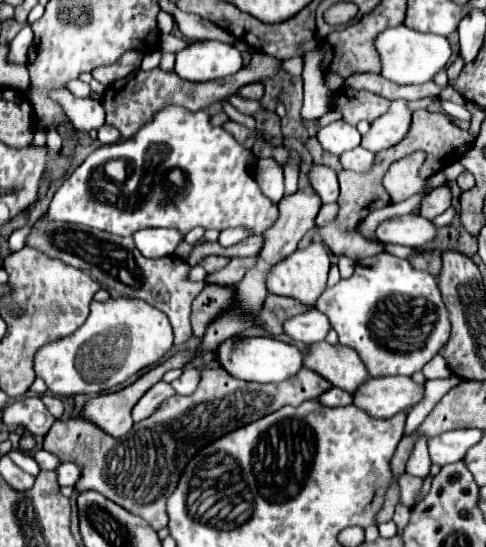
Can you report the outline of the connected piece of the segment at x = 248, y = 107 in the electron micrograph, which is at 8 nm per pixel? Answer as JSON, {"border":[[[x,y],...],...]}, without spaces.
{"border":[[[239,95],[229,97],[229,101],[235,105],[235,109],[237,109],[237,111],[241,111],[241,113],[245,113],[245,115],[255,115],[257,111],[261,111],[261,109],[263,109],[263,105],[261,105],[259,101],[243,99],[243,97],[239,97]]]}

